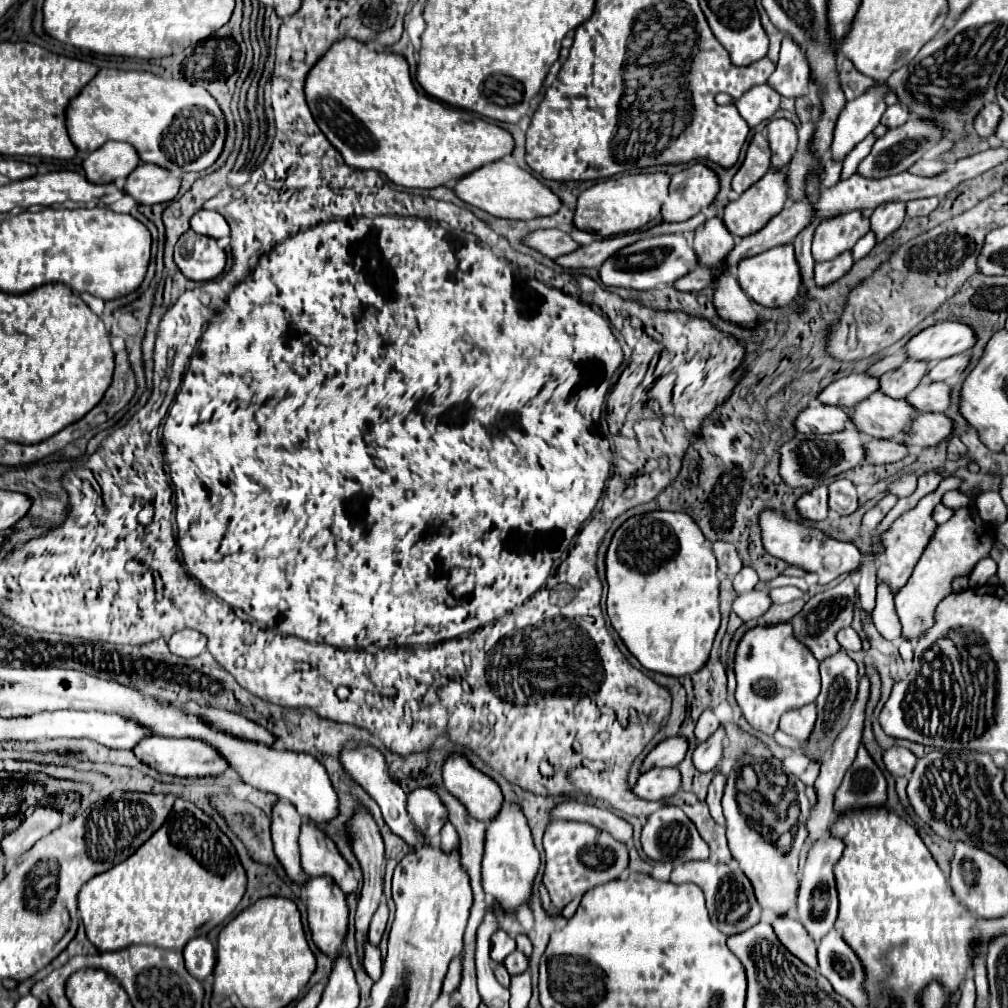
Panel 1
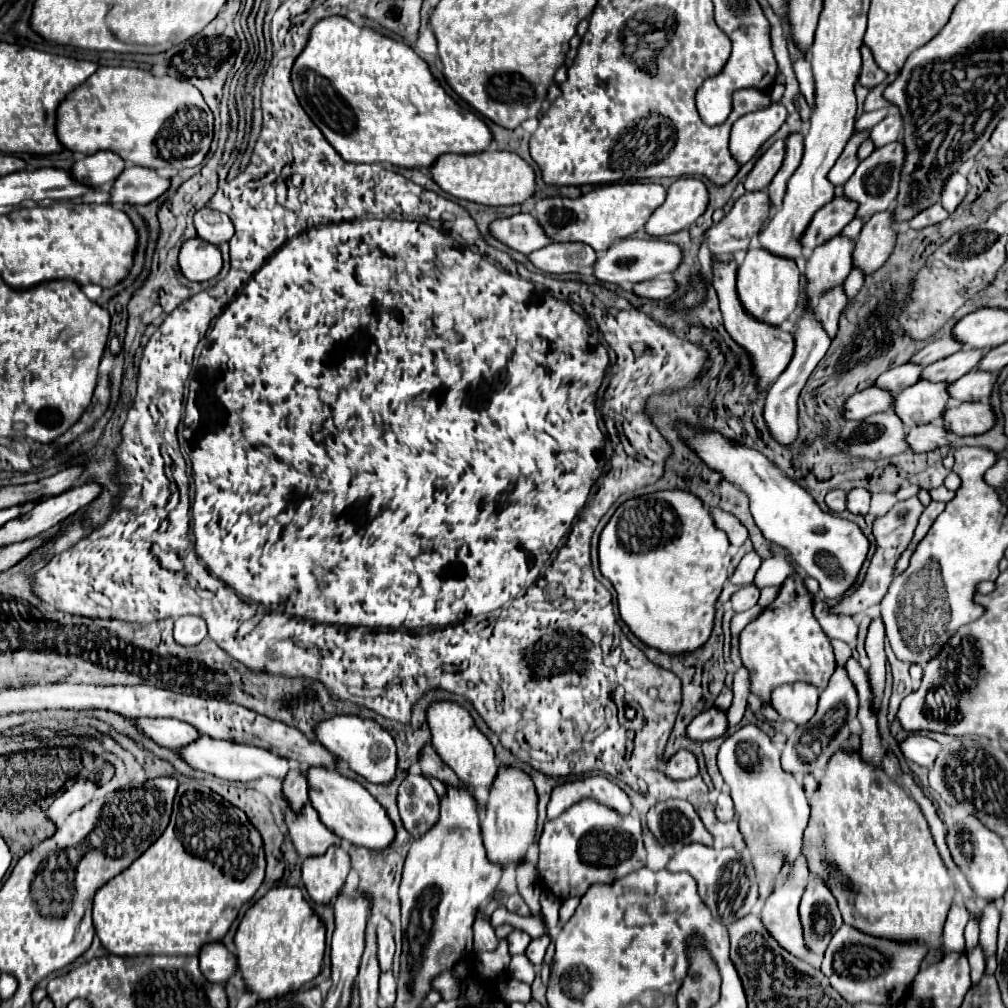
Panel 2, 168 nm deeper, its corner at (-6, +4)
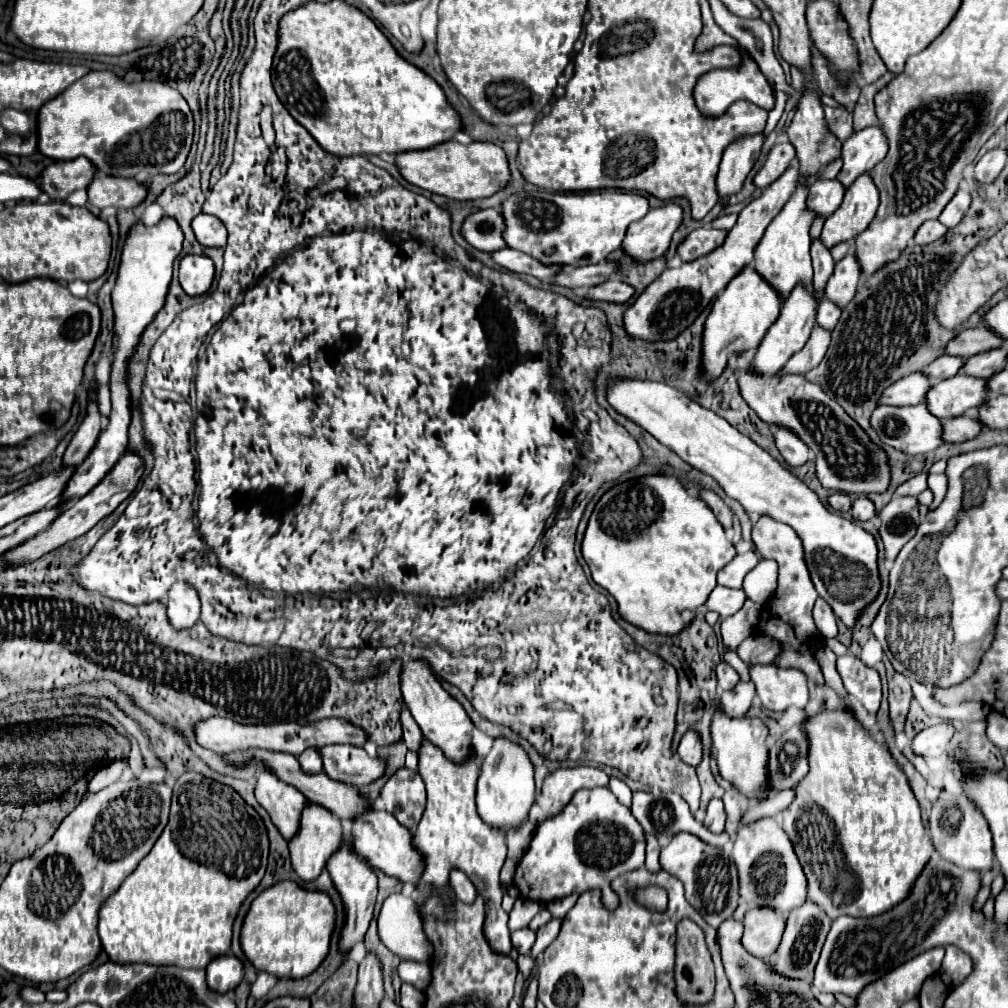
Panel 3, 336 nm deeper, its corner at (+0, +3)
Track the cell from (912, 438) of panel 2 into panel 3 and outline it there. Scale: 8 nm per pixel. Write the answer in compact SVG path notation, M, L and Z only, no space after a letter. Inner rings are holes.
M958 416L944 422L944 440L946 442L966 442L976 438L982 432L984 424L972 416Z

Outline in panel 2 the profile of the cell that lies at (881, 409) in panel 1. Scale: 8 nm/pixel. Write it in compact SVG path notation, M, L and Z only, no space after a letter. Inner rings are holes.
M918 381L894 395L894 413L906 427L936 423L942 417L948 399L946 383Z

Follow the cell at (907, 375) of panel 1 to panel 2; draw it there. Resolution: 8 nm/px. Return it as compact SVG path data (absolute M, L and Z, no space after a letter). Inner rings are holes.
M962 349L954 355L948 355L940 361L934 361L926 367L922 367L920 379L922 381L930 381L930 383L950 383L958 377L962 377L964 373L974 369L974 363L978 363L978 359L982 357L982 351L978 349Z

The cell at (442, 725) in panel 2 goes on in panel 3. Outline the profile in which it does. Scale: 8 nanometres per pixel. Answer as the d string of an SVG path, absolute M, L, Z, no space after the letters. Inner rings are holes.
M404 658L402 660L402 670L400 670L400 690L404 696L404 704L412 712L416 724L420 726L422 734L432 740L438 748L444 748L444 754L450 760L464 760L462 756L468 756L468 748L472 746L472 722L466 716L464 708L442 688L438 678L434 676L428 660L412 660Z

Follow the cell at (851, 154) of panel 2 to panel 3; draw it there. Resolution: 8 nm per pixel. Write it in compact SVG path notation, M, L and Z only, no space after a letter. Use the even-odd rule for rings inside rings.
M816 180L808 192L806 208L814 212L816 218L828 218L842 204L844 188L838 180Z

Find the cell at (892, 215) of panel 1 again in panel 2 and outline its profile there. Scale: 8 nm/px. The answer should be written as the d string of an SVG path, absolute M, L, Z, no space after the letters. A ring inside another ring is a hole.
M894 209L874 213L862 227L862 233L854 249L854 265L864 273L876 271L890 257L898 231L894 221Z

